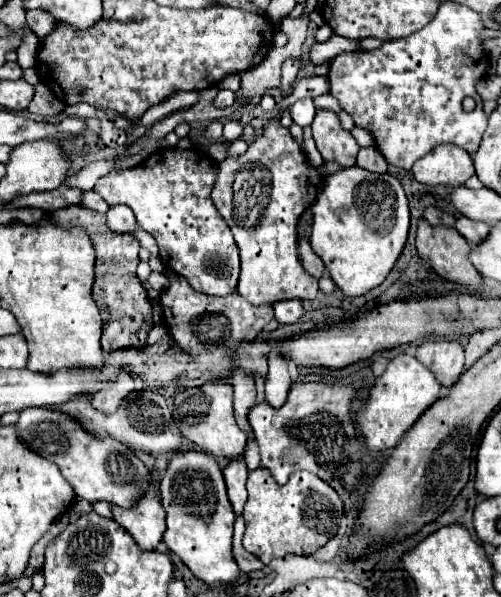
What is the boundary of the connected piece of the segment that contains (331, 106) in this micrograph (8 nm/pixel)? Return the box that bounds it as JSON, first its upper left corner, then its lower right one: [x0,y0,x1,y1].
[315,94,343,114]

